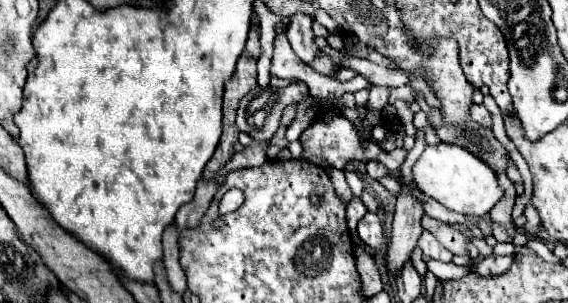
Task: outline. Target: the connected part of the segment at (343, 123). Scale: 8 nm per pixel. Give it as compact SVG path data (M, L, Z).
M318 112L314 122L302 132L300 142L304 146L304 154L302 154L304 160L314 162L314 164L328 160L334 168L344 168L346 162L350 162L350 160L360 160L360 162L376 160L376 162L382 162L388 170L398 170L402 166L406 154L408 154L404 148L396 148L394 152L388 154L374 140L360 140L354 124L348 118L334 114L334 112Z

